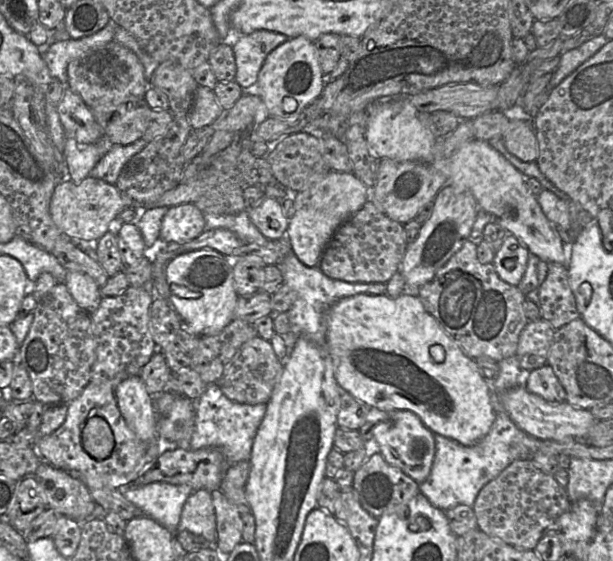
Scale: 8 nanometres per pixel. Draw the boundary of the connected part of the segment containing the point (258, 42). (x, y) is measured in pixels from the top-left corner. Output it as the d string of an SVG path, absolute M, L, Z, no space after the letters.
M257 30L249 35L235 35L231 42L237 68L234 80L243 90L257 85L259 71L268 54L289 39L283 34L268 30Z

